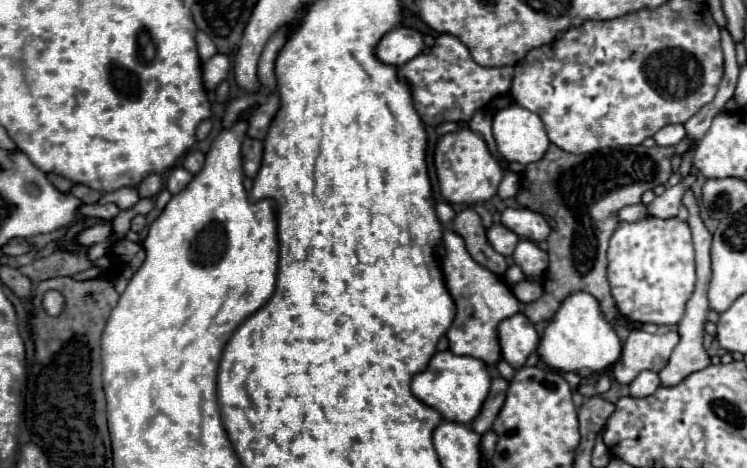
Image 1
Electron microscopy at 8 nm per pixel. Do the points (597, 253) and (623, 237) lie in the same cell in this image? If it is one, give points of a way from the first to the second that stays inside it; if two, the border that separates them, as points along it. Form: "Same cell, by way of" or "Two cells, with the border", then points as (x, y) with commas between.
Two cells, with the border (621, 221), (619, 228), (613, 233), (609, 243), (607, 253), (608, 280), (611, 295), (617, 304), (617, 309), (627, 319), (638, 322)

